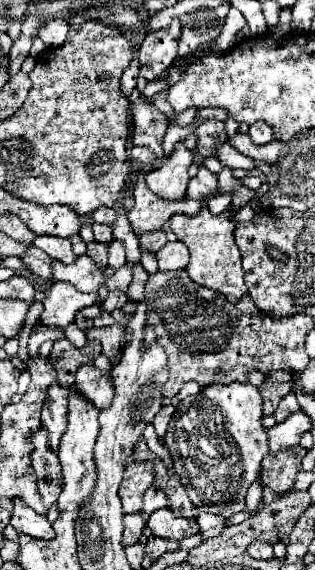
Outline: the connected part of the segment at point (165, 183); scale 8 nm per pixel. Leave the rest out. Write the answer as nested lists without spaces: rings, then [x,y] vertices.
[[[176,144],[174,152],[168,160],[162,162],[160,168],[146,172],[146,186],[166,202],[178,202],[186,198],[188,186],[188,168],[194,162],[194,154],[184,148],[184,144]]]

